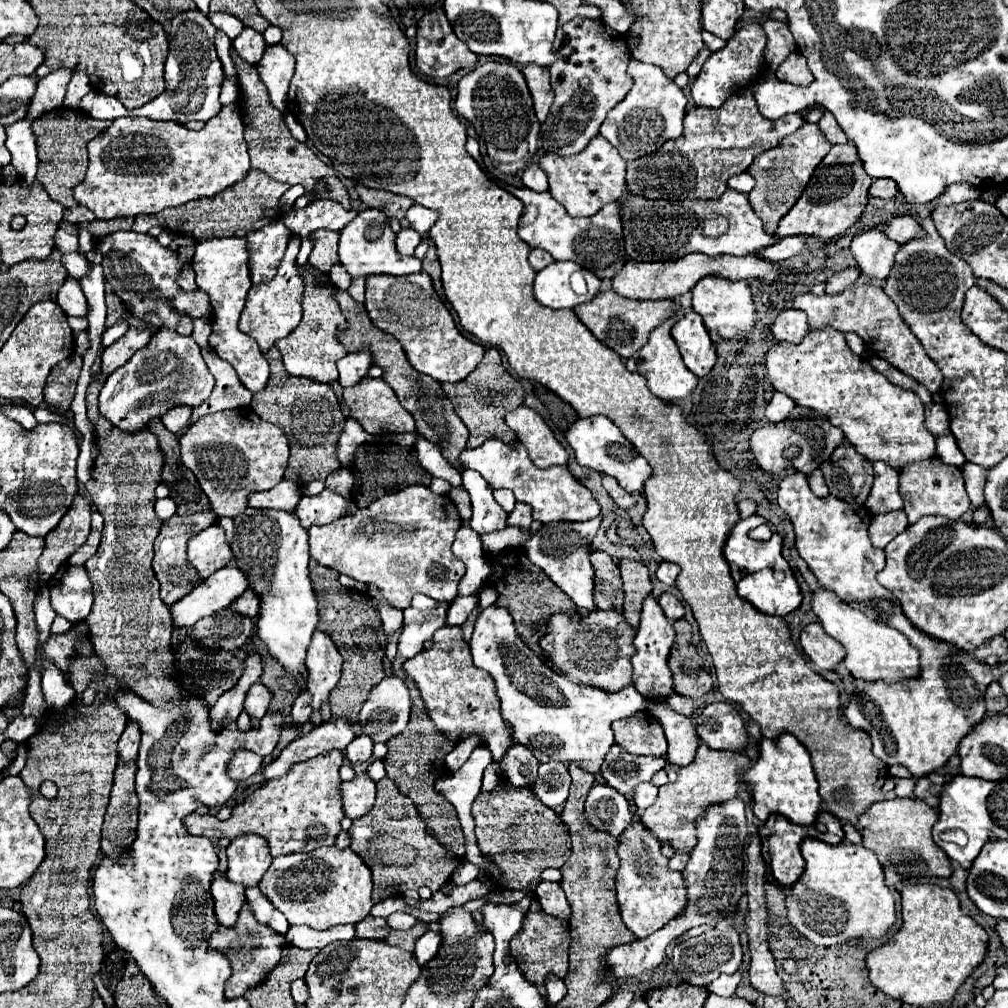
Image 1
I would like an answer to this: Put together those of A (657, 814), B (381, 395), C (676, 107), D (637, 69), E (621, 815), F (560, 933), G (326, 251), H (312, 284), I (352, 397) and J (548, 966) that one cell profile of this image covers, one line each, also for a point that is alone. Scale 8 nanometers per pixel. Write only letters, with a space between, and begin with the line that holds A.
A
B I
C D
E
F J
G
H

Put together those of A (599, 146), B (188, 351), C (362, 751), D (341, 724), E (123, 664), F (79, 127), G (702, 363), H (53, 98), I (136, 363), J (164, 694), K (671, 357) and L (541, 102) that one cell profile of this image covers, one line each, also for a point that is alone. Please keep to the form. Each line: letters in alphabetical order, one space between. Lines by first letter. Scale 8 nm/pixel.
A
B I
C
D
E J
F
G
H
K
L

